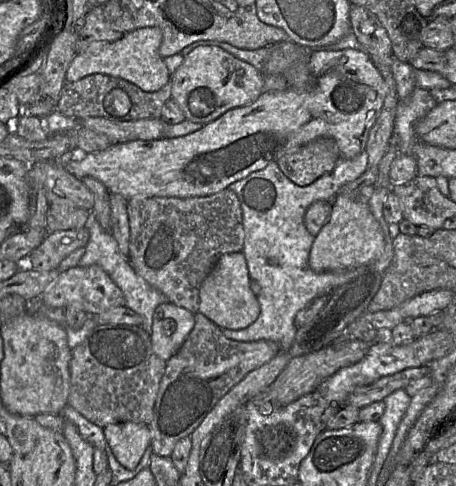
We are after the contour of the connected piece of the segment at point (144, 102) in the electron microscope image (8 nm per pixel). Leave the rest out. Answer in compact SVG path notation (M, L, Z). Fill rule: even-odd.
M92 74L75 82L66 82L61 90L57 108L67 117L83 120L102 117L115 121L135 121L160 118L162 108L171 98L171 80L155 92L146 92L131 82L119 77Z

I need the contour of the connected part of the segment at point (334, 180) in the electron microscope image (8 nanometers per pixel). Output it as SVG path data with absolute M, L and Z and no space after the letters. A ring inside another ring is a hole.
M364 150L352 159L340 158L331 172L324 174L310 185L304 187L297 186L288 180L282 174L275 162L271 162L265 168L252 172L245 178L230 184L228 188L236 194L242 212L242 223L244 229L242 253L246 259L248 274L250 279L256 281L260 286L260 292L257 295L260 313L256 321L246 328L239 330L221 329L226 338L239 342L269 340L277 343L280 346L281 351L287 351L291 347L297 331L297 327L294 323L295 315L298 311L307 306L308 303L319 296L330 295L338 287L366 272L378 272L384 274L393 259L392 239L389 234L388 225L383 217L383 204L391 189L386 187L373 187L373 190L371 192L369 191L368 201L369 209L379 222L384 235L385 248L380 259L370 265L323 273L314 272L308 263L314 236L308 232L304 224L304 215L307 208L316 201L332 202L342 186L355 181L367 169L368 156Z

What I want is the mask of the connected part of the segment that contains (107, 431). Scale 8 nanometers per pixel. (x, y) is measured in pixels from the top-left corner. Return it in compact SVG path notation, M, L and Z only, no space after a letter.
M135 422L109 424L102 428L112 454L119 464L129 470L135 470L151 446L149 425Z

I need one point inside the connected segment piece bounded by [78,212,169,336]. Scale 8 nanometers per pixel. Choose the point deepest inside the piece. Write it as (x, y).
(101, 249)

